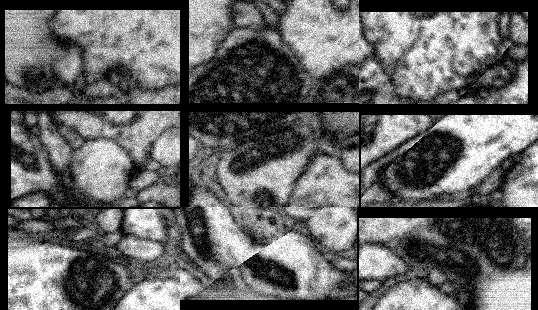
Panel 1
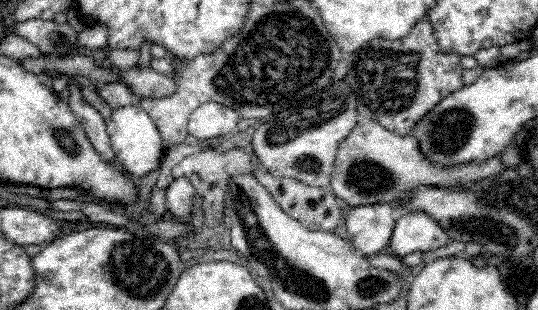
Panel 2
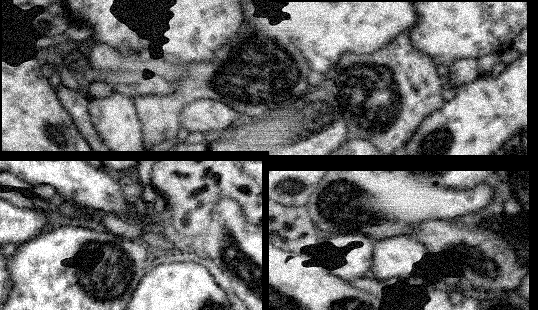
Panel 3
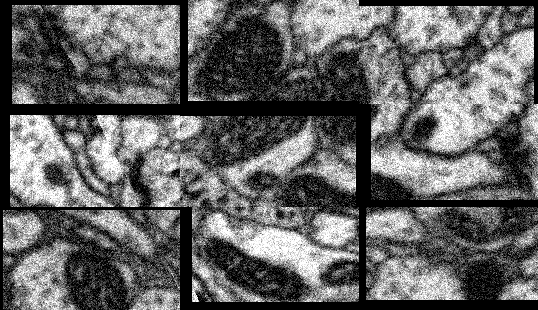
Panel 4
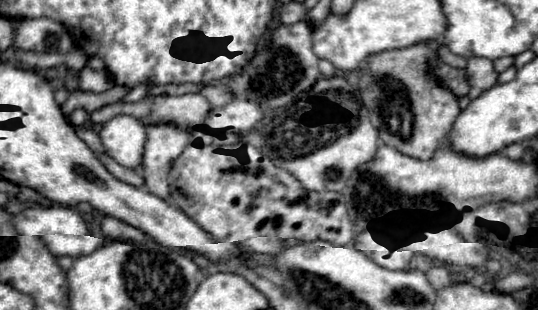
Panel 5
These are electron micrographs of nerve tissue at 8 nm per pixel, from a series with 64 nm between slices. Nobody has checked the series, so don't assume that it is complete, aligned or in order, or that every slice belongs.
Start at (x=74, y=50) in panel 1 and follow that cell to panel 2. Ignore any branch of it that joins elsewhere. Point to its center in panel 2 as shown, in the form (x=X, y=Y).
(x=94, y=37)

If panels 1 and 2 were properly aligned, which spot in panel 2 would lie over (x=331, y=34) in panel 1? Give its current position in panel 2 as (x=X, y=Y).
(x=359, y=0)

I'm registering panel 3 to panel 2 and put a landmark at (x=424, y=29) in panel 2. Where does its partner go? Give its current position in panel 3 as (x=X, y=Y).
(x=398, y=40)

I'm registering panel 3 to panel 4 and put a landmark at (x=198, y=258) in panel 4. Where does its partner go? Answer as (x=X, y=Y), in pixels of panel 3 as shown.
(x=216, y=269)

